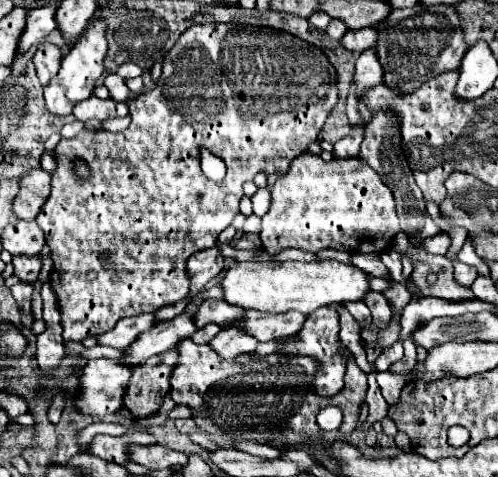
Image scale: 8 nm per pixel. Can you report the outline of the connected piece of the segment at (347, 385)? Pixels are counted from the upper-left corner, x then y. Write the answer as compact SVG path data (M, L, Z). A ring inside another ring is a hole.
M192 340L180 342L180 366L172 372L170 396L176 404L184 404L192 410L196 428L206 434L228 434L228 436L250 436L254 432L282 432L294 434L298 444L320 442L324 432L316 422L318 410L326 406L338 406L344 414L340 434L352 434L358 428L360 406L366 398L366 372L354 362L348 364L344 376L344 388L330 396L320 398L312 388L312 380L318 374L320 362L308 356L284 356L268 354L258 356L256 352L238 354L232 360L224 360L208 344L196 344Z

